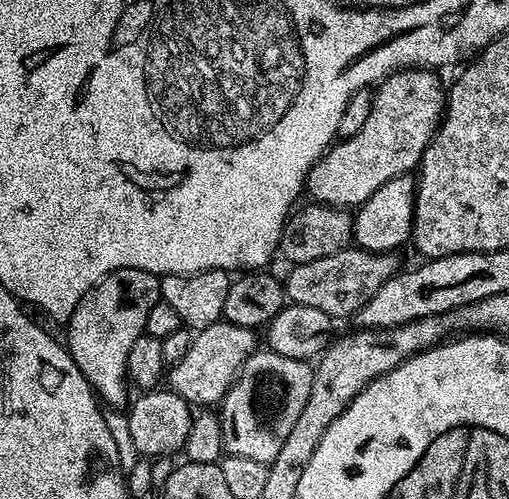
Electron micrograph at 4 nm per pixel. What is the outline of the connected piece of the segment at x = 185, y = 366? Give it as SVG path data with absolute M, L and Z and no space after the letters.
M227 321L215 323L195 332L190 349L186 351L186 357L171 364L166 375L167 386L174 393L181 395L190 405L219 404L225 393L231 389L241 365L257 351L256 335L257 332L251 327L234 325Z

